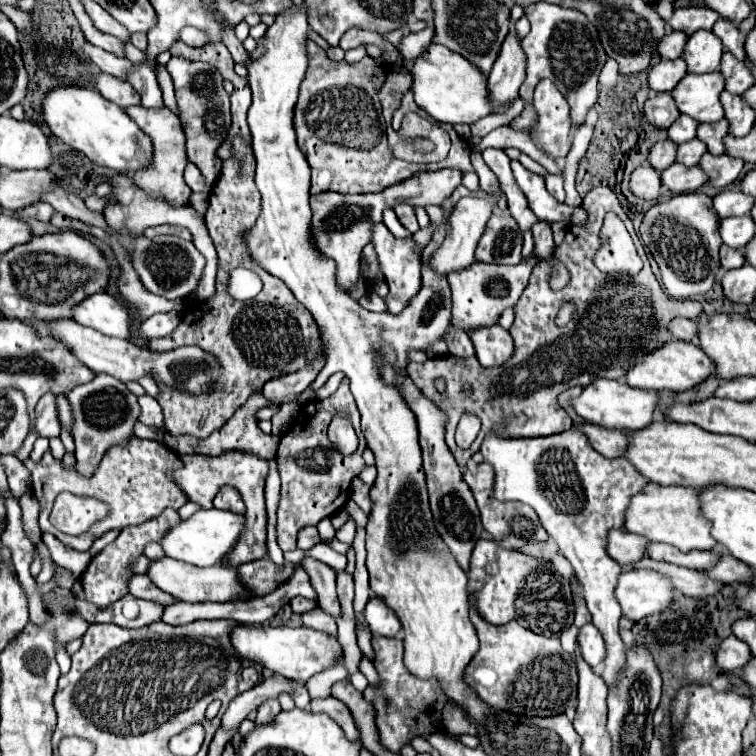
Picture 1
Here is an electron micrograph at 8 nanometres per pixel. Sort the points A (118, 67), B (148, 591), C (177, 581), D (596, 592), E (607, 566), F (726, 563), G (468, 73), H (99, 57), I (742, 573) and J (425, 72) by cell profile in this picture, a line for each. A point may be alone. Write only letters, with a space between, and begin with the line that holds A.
A H
B
C
D E
F I
G J

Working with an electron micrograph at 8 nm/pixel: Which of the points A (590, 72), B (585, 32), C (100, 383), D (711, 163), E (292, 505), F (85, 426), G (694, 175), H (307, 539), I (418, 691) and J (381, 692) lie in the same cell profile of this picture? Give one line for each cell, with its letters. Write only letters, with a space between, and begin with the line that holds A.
A B
C F
D
E
G
H
I J

